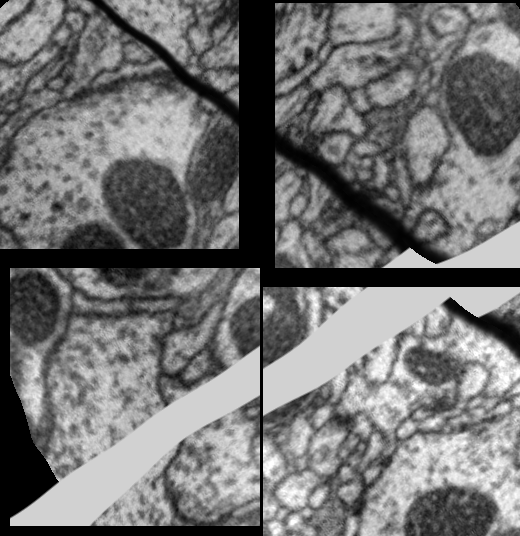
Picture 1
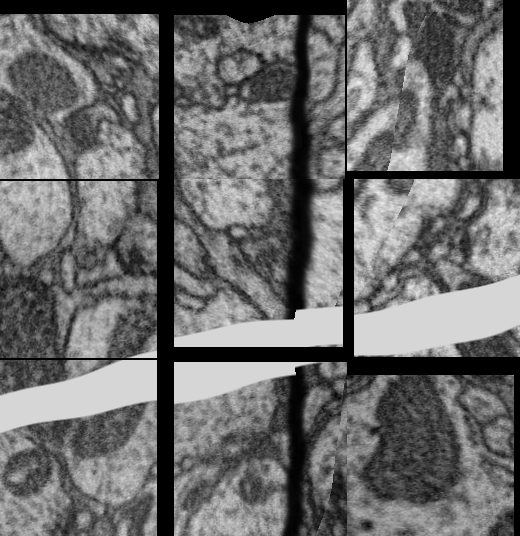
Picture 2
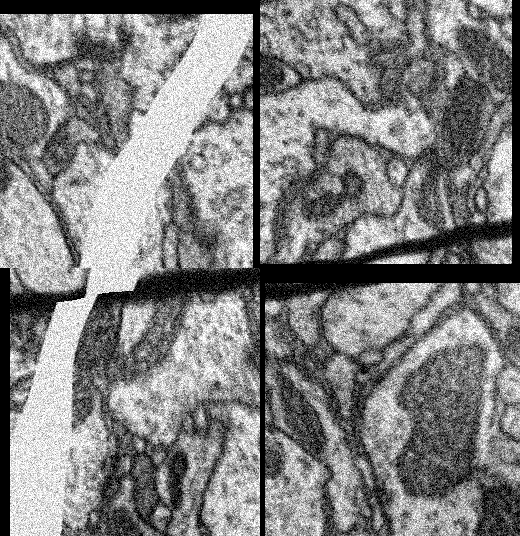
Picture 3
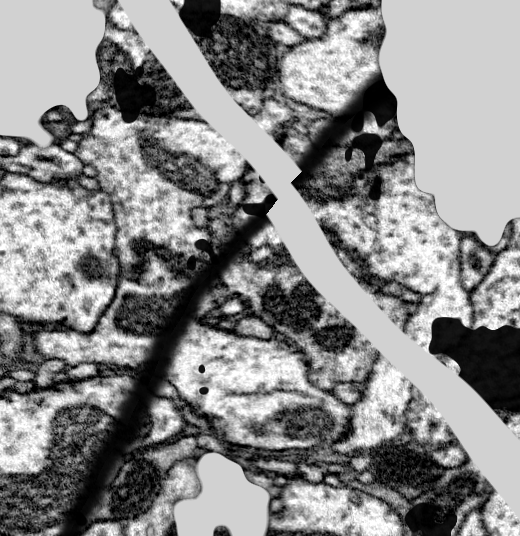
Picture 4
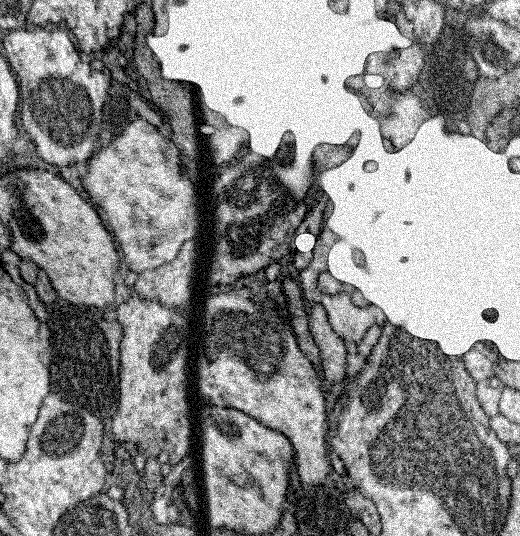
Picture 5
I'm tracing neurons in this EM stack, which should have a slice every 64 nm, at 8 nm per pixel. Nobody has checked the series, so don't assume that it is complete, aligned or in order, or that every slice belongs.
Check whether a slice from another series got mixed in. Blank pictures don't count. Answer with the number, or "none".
1

